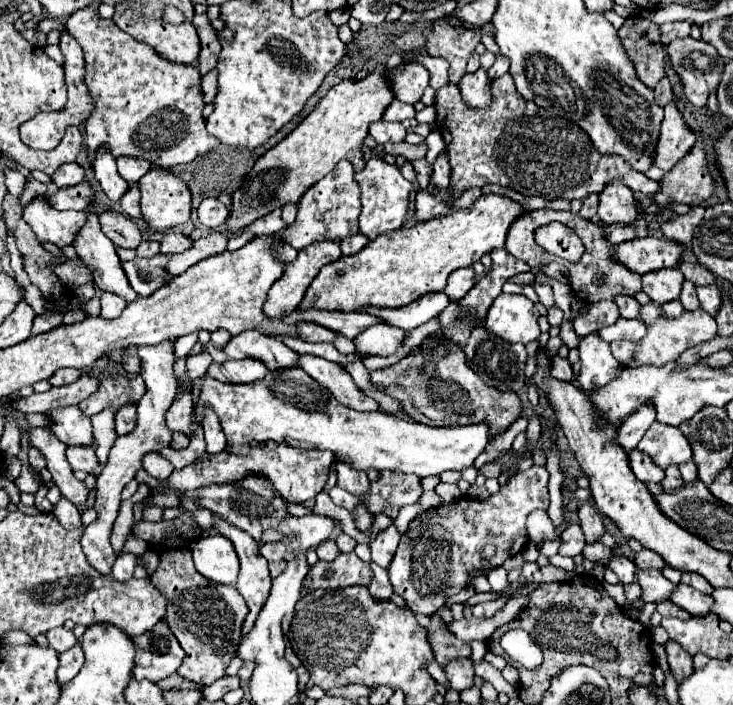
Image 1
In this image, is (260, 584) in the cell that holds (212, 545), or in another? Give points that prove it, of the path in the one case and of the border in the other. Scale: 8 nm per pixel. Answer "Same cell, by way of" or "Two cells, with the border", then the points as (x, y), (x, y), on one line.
Two cells, with the border (214, 532), (222, 534), (222, 536), (225, 536), (232, 542), (233, 549), (236, 549), (237, 557), (240, 559), (240, 573), (235, 585)

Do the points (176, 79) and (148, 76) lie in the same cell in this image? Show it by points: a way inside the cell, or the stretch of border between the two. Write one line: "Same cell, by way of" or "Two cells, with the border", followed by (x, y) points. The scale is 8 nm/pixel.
Same cell, by way of (179, 88), (157, 88)

